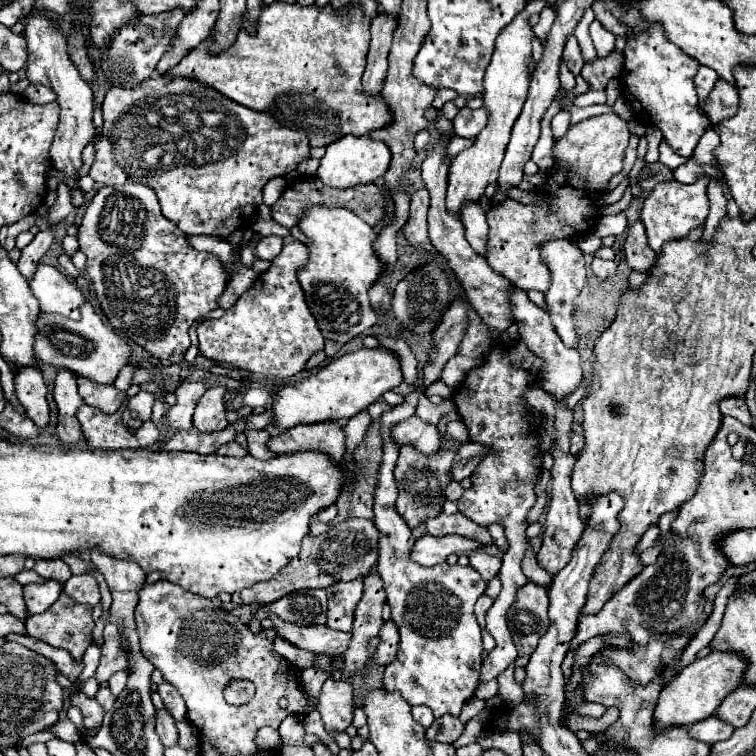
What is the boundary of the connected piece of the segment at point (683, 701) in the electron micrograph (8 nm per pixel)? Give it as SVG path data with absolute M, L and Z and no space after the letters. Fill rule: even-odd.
M712 652L702 660L694 660L678 676L674 676L662 690L654 714L658 728L666 728L674 724L690 726L712 716L718 704L722 704L724 696L728 696L732 690L736 690L742 684L742 672L746 672L746 660L734 656L734 652L732 654Z

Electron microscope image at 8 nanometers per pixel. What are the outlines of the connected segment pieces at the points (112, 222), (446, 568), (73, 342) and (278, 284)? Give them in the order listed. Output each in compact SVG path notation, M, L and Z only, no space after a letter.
M144 184L100 188L84 214L78 238L80 250L86 254L86 274L112 328L148 350L152 356L182 364L184 352L190 348L188 328L196 318L218 308L218 296L226 288L226 272L220 258L190 248L186 234L162 216L154 190Z
M460 298L450 306L446 316L442 316L442 324L438 324L434 332L436 350L432 352L432 362L424 368L422 384L406 396L404 404L396 406L392 412L382 414L380 424L384 438L384 458L378 472L378 488L374 496L374 524L380 530L378 574L384 580L384 590L392 610L392 622L400 632L398 658L384 670L384 688L388 692L398 690L402 698L412 706L426 704L428 708L432 708L436 718L444 714L458 716L462 706L474 696L474 690L478 686L482 666L482 634L474 616L474 604L484 594L486 582L472 566L450 566L442 562L438 566L426 568L410 560L415 537L394 508L398 490L392 472L400 446L392 440L390 428L414 414L418 398L432 382L440 378L444 364L456 354L458 344L462 342L462 336L466 332L466 312L468 302Z
M86 302L82 308L82 318L70 320L64 316L52 316L52 314L40 314L38 318L38 336L34 344L34 354L46 364L54 364L60 368L68 368L76 372L78 376L90 378L98 384L114 384L118 372L130 364L132 348L130 344L116 334L112 328L108 328L100 316L94 312L94 308Z
M286 236L282 252L270 262L270 268L256 278L254 286L244 292L222 318L206 320L198 326L200 354L216 362L230 362L252 374L278 378L298 374L312 354L324 350L322 334L296 278L298 270L308 264L308 256L310 252L304 244Z

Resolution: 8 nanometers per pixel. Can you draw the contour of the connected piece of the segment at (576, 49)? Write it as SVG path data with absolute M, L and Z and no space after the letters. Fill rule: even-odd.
M574 36L568 38L566 42L566 48L564 48L564 60L570 68L570 72L574 72L574 76L580 74L582 66L584 66L584 60L582 60L582 54L580 54L580 46L578 46L578 40Z

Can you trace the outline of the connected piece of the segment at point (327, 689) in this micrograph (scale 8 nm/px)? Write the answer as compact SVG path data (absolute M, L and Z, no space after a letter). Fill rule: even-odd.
M328 678L318 700L318 712L322 714L322 722L328 734L344 732L352 724L354 696L352 686L346 680Z

